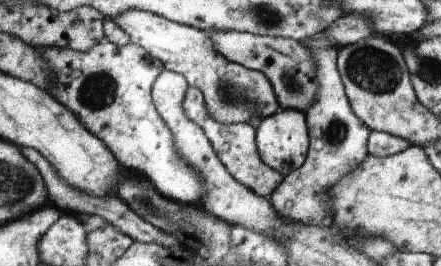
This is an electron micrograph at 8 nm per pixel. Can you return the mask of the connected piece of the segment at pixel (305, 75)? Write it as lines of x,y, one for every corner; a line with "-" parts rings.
203,30
203,32
211,40
213,48
227,57
227,60
264,73
278,95
281,109
293,109
306,113
319,100
319,74
315,68
315,58
311,56
311,50
306,48
304,43
250,32
210,30

